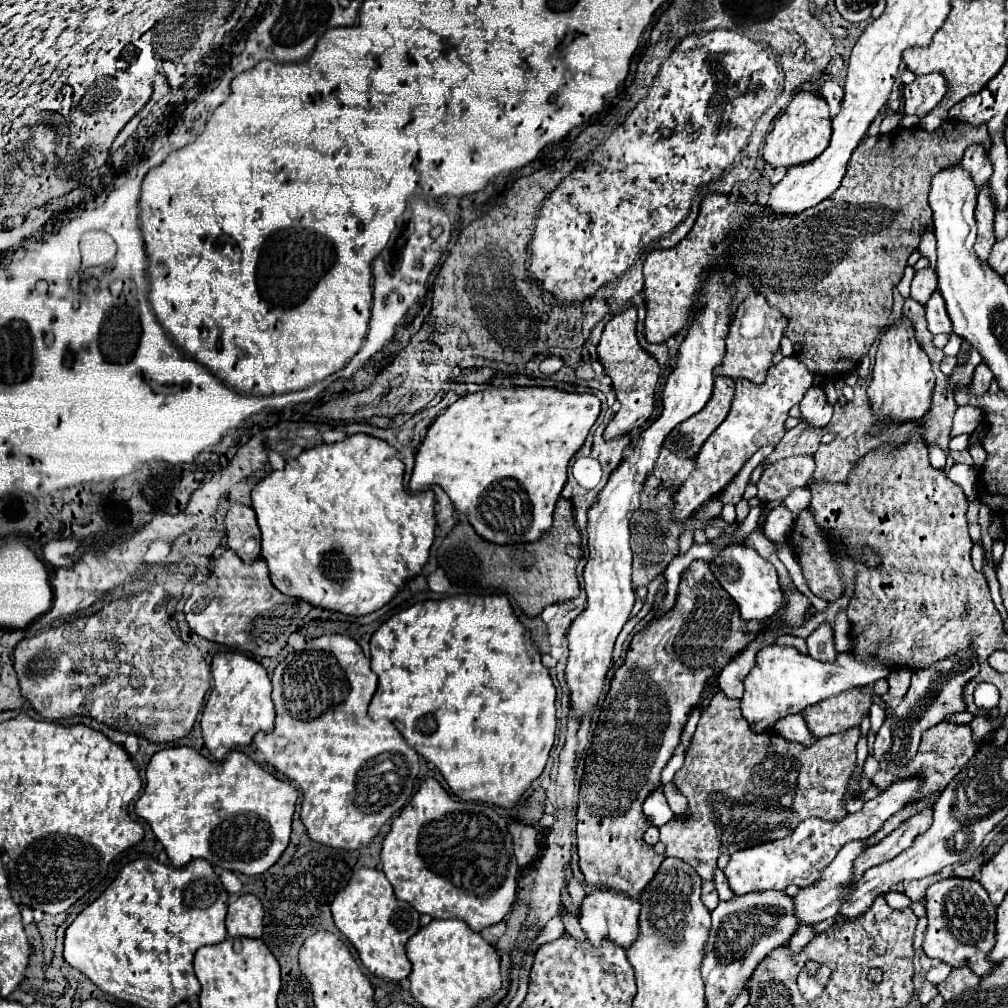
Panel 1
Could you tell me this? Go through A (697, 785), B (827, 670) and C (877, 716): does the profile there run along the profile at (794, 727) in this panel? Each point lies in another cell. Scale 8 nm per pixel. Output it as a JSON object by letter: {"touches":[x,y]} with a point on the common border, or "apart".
{"A":{"touches":[807,745]},"B":{"touches":[783,717]},"C":"apart"}

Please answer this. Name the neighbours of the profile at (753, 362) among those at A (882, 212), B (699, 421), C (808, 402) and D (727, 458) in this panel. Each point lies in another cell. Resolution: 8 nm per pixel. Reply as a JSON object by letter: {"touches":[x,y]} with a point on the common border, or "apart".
{"A":{"touches":[776,308]},"B":{"touches":[726,376]},"C":"apart","D":{"touches":[752,381]}}

